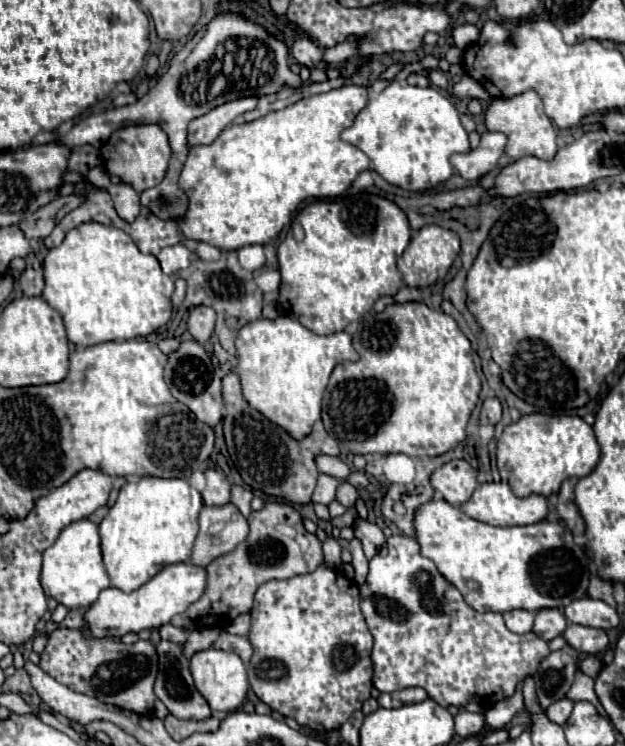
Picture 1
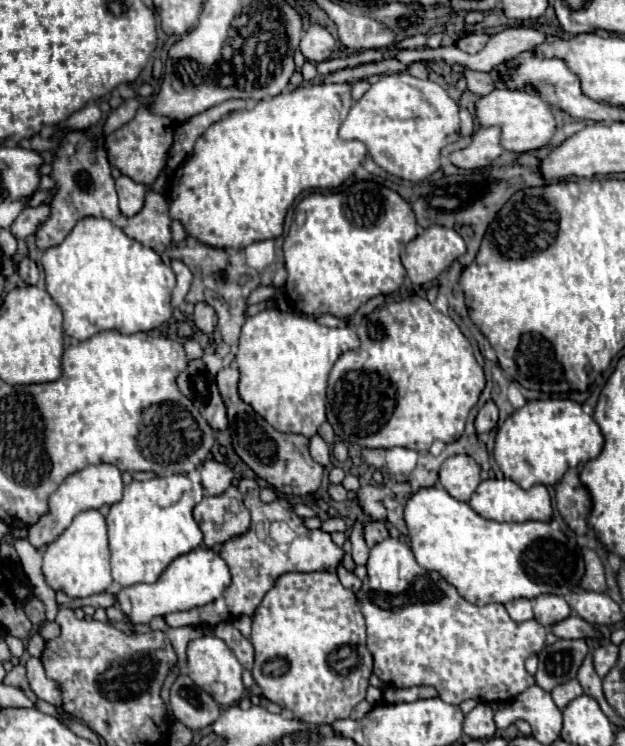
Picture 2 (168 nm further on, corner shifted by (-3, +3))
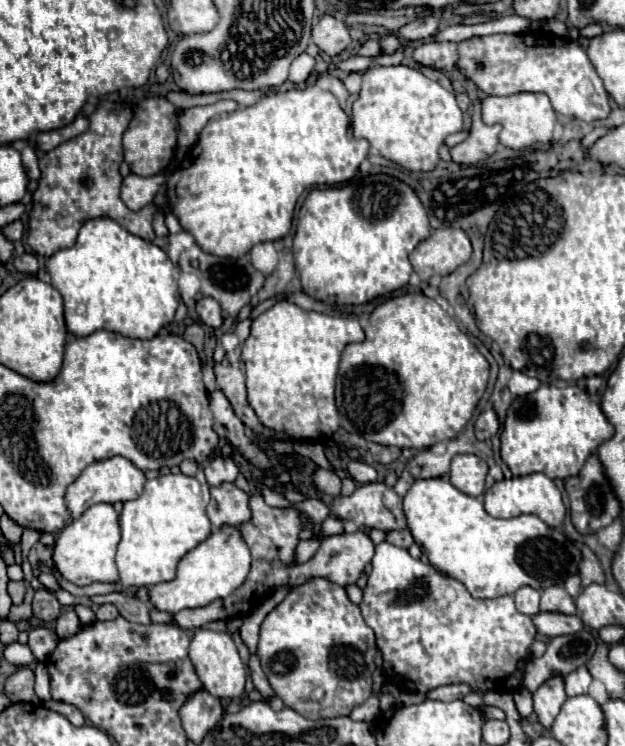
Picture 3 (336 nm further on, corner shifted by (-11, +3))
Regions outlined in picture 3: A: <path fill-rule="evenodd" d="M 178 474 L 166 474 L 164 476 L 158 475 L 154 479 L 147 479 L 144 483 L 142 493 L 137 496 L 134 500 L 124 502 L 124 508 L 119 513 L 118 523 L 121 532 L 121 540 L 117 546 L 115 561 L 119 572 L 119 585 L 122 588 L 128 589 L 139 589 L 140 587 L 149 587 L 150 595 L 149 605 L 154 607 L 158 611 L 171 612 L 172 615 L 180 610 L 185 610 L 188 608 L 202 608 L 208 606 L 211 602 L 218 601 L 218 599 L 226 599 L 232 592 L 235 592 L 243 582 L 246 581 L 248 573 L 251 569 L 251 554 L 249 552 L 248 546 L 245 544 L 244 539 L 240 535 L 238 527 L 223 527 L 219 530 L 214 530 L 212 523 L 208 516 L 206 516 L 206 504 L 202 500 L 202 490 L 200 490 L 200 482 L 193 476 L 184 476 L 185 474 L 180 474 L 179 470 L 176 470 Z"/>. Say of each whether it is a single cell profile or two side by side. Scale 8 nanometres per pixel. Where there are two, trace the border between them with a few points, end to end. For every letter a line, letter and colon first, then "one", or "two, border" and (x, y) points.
A: two, border (214, 530), (177, 562), (175, 575), (172, 579), (149, 587)

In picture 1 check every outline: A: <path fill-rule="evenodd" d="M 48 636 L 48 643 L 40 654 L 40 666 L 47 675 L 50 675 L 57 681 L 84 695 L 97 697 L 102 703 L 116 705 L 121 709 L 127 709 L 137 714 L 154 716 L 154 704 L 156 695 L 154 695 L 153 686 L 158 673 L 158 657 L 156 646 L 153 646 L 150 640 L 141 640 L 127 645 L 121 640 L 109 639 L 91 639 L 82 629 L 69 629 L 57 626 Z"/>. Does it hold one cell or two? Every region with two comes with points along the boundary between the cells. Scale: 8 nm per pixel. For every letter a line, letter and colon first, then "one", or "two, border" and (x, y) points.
A: one

